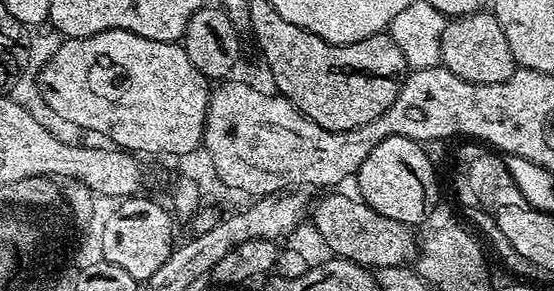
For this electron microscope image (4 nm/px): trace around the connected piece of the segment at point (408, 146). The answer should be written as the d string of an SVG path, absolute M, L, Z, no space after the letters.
M385 137L385 141L378 143L359 166L357 195L377 213L393 221L416 225L434 209L439 199L439 179L435 173L437 167L430 163L420 140Z

